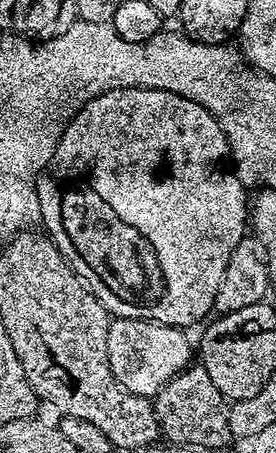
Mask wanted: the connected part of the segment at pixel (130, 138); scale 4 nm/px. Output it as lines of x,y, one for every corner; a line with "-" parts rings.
110,88
108,92
94,96
65,126
57,142
57,150
53,150
37,182
39,218
46,235
51,237
57,250
61,250
71,269
83,279
89,291
101,302
101,306
115,318
155,320
159,324
176,326
195,324
207,311
210,313
214,309
217,286
221,284
229,254
244,239
245,229
249,224
247,192
248,189
239,181
239,175
235,173
229,159
227,139
219,123
215,121
215,116
181,94
152,88

